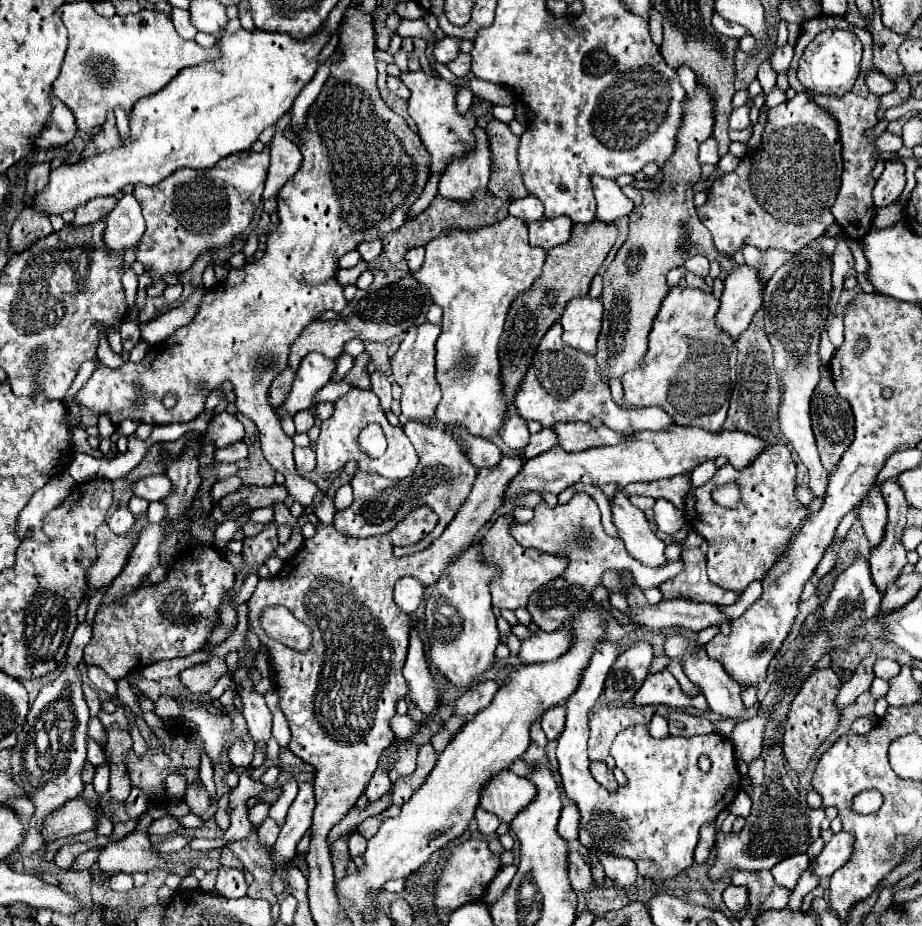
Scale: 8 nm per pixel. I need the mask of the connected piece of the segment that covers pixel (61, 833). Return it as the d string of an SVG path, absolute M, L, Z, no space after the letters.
M75 797L61 809L47 815L43 823L43 837L45 841L55 841L85 831L93 831L95 827L97 827L97 811L91 809L87 799Z

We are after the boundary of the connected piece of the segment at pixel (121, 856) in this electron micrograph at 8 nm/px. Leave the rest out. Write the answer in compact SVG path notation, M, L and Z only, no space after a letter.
M145 811L133 833L129 833L125 839L109 843L107 847L101 849L97 867L103 873L119 873L119 871L151 873L155 869L161 869L163 857L161 857L161 853L153 851L149 835L147 835L147 827L151 821L153 821L153 817Z

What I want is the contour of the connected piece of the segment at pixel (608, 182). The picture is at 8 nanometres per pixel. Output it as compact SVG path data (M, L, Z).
M593 175L593 193L597 199L597 219L605 223L613 223L633 211L633 201L623 195L621 187L615 183L615 179L603 179L599 175Z

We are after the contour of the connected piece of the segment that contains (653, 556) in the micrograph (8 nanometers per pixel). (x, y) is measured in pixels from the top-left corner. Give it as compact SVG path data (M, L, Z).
M617 489L611 497L611 513L617 535L623 539L631 557L649 567L665 565L665 543L651 531L645 513L631 505L623 489Z

